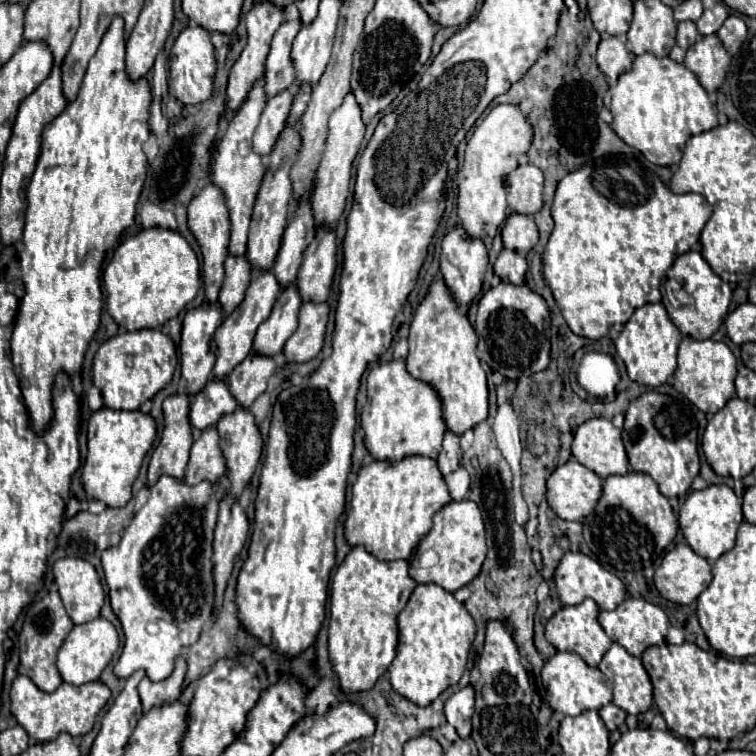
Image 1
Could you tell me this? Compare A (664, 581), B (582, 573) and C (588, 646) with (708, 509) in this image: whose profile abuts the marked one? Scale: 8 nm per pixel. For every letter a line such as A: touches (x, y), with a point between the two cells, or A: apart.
A: touches (697, 553)
B: apart
C: apart

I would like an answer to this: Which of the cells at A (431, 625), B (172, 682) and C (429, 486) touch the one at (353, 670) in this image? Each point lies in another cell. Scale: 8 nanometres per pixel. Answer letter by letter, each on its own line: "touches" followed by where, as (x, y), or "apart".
A: touches (397, 628)
B: apart
C: touches (376, 556)

